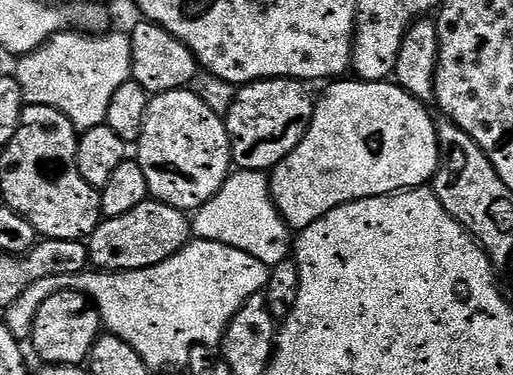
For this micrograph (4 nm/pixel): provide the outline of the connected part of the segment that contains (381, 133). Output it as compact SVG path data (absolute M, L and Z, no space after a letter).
M337 79L325 93L322 101L313 107L313 118L303 139L268 174L269 190L275 207L290 230L311 227L323 215L359 199L387 197L407 189L428 186L437 173L441 158L437 142L437 121L428 113L426 102L417 101L392 80L362 81Z

